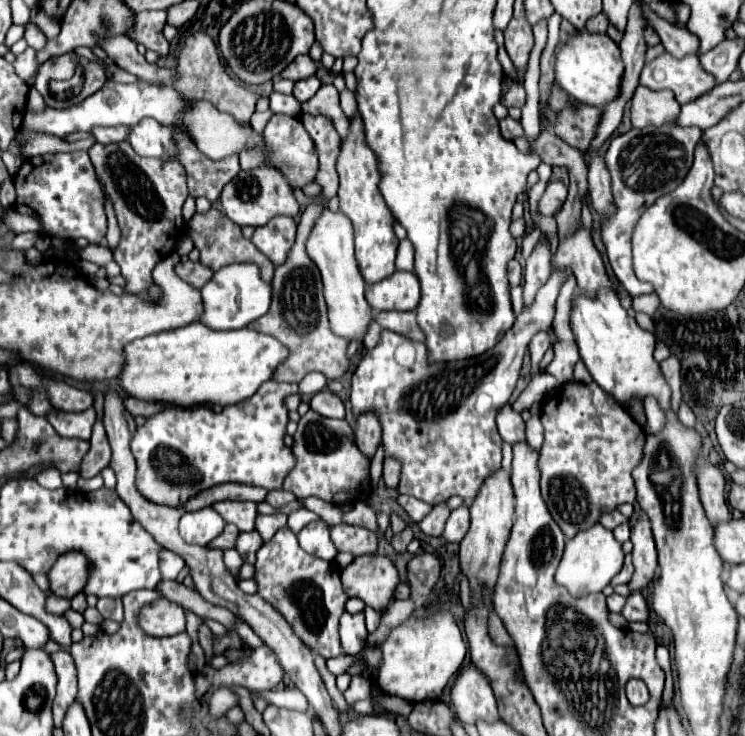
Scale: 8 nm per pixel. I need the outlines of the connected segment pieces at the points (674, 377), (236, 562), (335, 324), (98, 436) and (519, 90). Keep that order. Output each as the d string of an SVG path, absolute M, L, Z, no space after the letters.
M670 356L668 360L660 362L660 372L664 376L664 380L668 382L670 390L672 390L672 410L678 412L678 406L682 402L680 396L680 362L676 356Z
M234 548L227 549L226 552L224 552L224 564L226 564L226 568L236 576L238 566L242 566L242 558L240 558L240 554L238 554Z
M328 208L322 212L322 216L316 220L310 238L306 242L306 252L318 266L322 274L322 284L324 284L324 298L328 304L328 316L330 316L330 326L334 334L340 334L348 340L362 340L372 314L370 306L364 298L366 284L362 280L362 274L358 270L356 258L354 258L354 240L352 240L352 226L348 218L342 212L330 212Z
M96 420L94 430L92 430L92 438L90 438L90 450L88 450L88 454L84 456L84 460L80 464L80 476L82 478L94 478L108 464L110 464L108 438L106 438L106 432L104 432L102 422Z
M508 80L508 86L510 86L510 90L508 90L508 94L504 96L502 104L504 104L506 108L510 108L510 106L518 106L518 108L522 108L522 106L524 106L524 100L526 100L524 86L522 86L522 84L512 84L510 80Z

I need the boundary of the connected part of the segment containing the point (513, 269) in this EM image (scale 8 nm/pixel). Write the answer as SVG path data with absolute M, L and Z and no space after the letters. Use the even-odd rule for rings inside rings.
M518 260L508 262L508 280L510 280L510 288L516 288L522 282L522 266L518 264Z

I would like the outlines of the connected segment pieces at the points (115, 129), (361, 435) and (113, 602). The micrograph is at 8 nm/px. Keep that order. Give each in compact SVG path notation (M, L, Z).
M94 126L94 130L90 130L90 134L94 136L96 142L100 144L110 144L110 142L120 142L126 140L128 136L128 128L126 126Z
M362 414L354 426L356 446L366 454L366 458L374 458L378 446L380 446L380 424L374 414Z
M100 598L96 608L104 618L122 622L122 600L120 598Z

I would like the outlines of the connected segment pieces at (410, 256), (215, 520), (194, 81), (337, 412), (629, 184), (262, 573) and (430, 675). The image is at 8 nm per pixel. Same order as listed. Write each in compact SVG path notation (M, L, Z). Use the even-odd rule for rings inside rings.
M402 240L398 246L396 270L414 270L414 246L410 240Z
M202 508L196 512L184 512L178 530L188 544L206 546L208 542L222 534L224 526L226 522L220 518L218 512L214 512L214 508Z
M198 30L186 36L178 56L176 56L176 80L172 82L174 90L178 90L178 94L188 100L188 102L198 102L198 100L208 100L212 102L220 112L230 112L242 126L250 124L250 116L256 110L256 102L258 102L258 94L250 88L246 88L244 82L232 78L224 64L222 64L222 56L218 52L218 44L216 40L206 32L206 30Z
M324 388L324 390L320 390L318 394L312 396L310 408L314 412L322 412L326 418L344 418L342 400L336 394L332 394L328 388Z
M664 124L660 128L650 128L650 144L648 144L648 128L632 128L626 134L612 138L608 152L606 152L606 166L612 176L612 194L616 202L616 216L602 226L602 240L606 246L606 254L610 266L624 286L628 294L646 294L654 288L634 276L632 270L632 252L630 252L630 236L634 230L636 220L640 218L644 204L650 206L656 198L674 190L688 174L692 166L692 154L696 144L700 142L702 130L700 128L682 128L674 124Z
M284 526L284 530L278 530L270 542L262 544L256 554L254 568L258 596L270 602L274 610L286 618L294 634L298 634L298 638L302 638L302 642L310 646L314 654L320 654L326 660L340 656L342 646L338 638L338 618L344 612L348 594L342 590L338 564L306 554L298 546L296 534Z
M442 610L428 616L412 614L410 620L392 628L382 646L382 660L378 666L376 684L384 694L398 696L410 702L424 702L440 698L448 680L458 672L466 656L466 642L452 612Z

